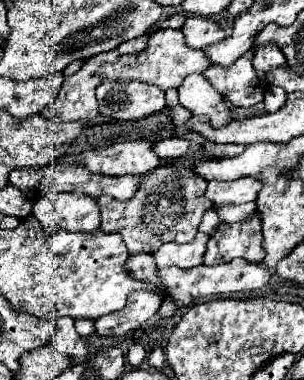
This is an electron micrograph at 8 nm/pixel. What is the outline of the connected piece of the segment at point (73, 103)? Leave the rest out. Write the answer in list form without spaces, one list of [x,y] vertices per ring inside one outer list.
[[[110,50],[86,60],[86,64],[74,76],[68,76],[64,80],[58,98],[40,114],[46,118],[58,116],[62,120],[94,120],[98,116],[98,102],[94,90],[102,80],[98,78],[98,68],[106,62],[118,62],[118,56],[118,50]]]

